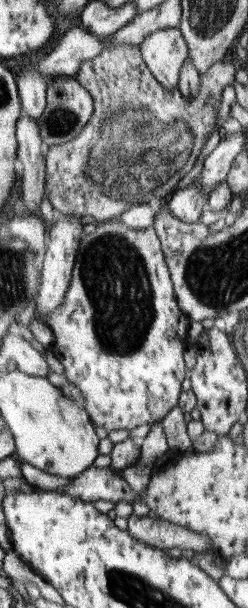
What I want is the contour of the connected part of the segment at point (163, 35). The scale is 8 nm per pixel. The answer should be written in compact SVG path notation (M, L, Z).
M158 29L146 36L138 48L144 63L160 84L168 90L178 88L182 63L192 62L182 33L178 29Z

